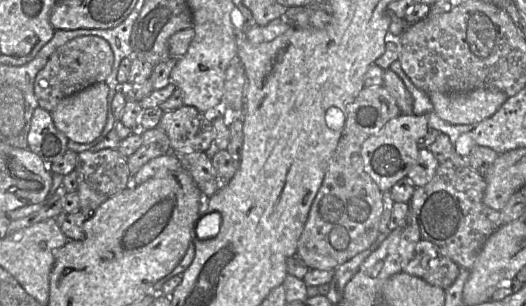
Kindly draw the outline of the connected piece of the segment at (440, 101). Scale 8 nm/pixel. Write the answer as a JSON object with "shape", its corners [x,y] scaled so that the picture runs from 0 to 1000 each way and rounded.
{"shape":[[[905,291],[888,304],[814,307],[829,373],[865,408],[905,405],[933,382],[966,324],[964,307],[943,291]]]}

